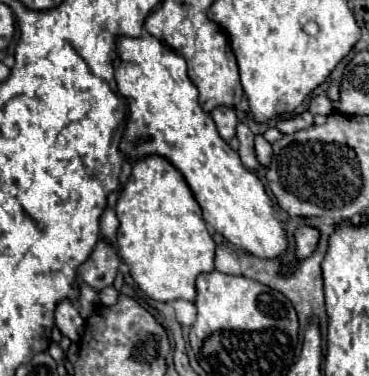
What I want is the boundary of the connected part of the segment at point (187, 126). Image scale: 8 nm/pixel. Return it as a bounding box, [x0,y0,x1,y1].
[115,35,289,259]

